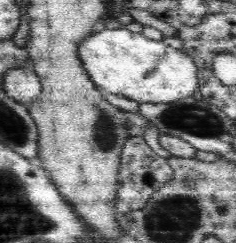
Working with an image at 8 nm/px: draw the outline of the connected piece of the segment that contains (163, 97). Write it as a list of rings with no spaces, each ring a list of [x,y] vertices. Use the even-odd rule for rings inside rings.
[[[125,28],[103,29],[103,31],[89,31],[85,37],[81,38],[81,43],[77,46],[79,59],[86,69],[87,76],[91,78],[92,84],[101,93],[115,93],[123,95],[137,103],[167,103],[181,98],[193,96],[197,90],[201,90],[199,73],[195,62],[187,54],[178,51],[173,47],[167,47],[162,41],[147,39],[142,33],[131,33]]]

